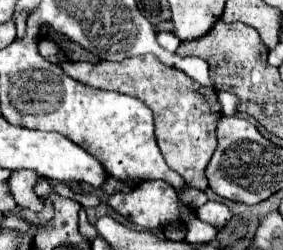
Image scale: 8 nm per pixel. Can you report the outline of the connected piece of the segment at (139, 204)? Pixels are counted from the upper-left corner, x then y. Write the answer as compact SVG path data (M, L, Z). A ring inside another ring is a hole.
M144 180L128 194L112 194L109 206L122 216L130 216L140 228L162 228L166 224L184 224L184 212L178 208L174 188L164 180Z

